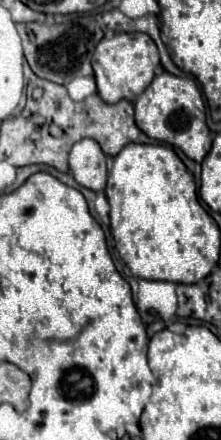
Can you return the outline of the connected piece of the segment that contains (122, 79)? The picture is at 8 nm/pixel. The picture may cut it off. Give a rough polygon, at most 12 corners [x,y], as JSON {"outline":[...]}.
{"outline":[[148,34],[102,38],[98,96],[134,102],[160,66]]}

